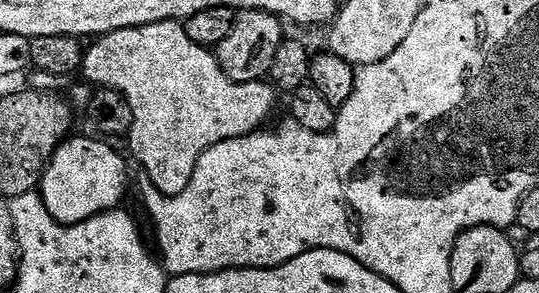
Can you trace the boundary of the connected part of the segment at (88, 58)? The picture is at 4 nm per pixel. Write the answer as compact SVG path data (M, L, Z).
M164 20L138 28L124 28L108 32L96 42L90 43L83 56L83 76L101 88L120 92L131 106L133 125L127 137L129 148L141 163L144 179L150 180L165 196L178 196L187 190L191 174L199 158L211 146L224 140L249 136L258 131L261 124L273 112L279 99L272 83L240 84L231 82L217 62L216 55L203 46L195 46L187 38L184 23Z

